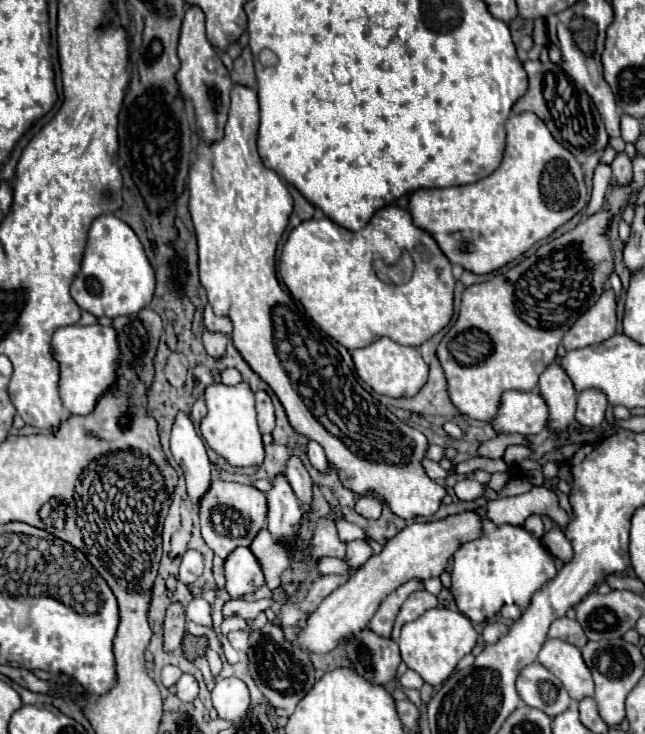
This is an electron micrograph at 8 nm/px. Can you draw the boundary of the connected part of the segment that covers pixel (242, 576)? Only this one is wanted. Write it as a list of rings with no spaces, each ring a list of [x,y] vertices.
[[[237,547],[225,559],[225,591],[231,597],[245,597],[265,585],[263,569],[249,547]]]

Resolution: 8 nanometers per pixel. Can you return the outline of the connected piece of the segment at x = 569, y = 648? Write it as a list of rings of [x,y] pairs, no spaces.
[[[547,639],[539,651],[539,663],[563,683],[571,699],[581,701],[585,697],[593,697],[595,683],[579,647],[561,639]]]

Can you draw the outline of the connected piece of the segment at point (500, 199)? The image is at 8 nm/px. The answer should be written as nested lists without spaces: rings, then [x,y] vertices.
[[[533,113],[511,115],[505,127],[507,127],[507,149],[495,173],[471,185],[445,187],[445,189],[417,189],[409,197],[409,211],[413,215],[413,223],[433,235],[433,239],[437,241],[445,257],[451,261],[451,265],[461,265],[463,269],[477,275],[497,271],[499,267],[521,257],[529,247],[533,247],[541,239],[547,239],[555,229],[565,225],[589,203],[581,165],[565,147],[561,147],[553,139],[549,129],[537,115]]]

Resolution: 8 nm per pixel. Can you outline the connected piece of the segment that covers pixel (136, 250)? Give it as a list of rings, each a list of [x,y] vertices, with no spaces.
[[[99,215],[89,229],[81,271],[71,283],[75,303],[95,317],[133,315],[149,305],[155,291],[155,275],[147,261],[141,241],[133,229],[115,215]]]

